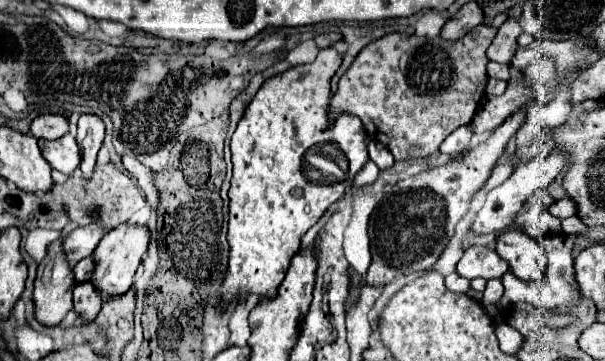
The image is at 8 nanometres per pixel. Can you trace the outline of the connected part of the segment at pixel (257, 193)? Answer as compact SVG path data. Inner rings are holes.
M324 48L314 62L288 68L268 78L238 122L230 142L234 164L232 186L228 190L230 216L226 236L230 258L218 294L220 310L226 310L234 300L242 300L242 296L276 296L292 256L300 250L300 238L322 218L326 208L352 186L354 176L368 160L368 136L356 116L344 114L336 120L332 130L326 128L330 80L340 68L340 62L342 56L334 48ZM326 142L336 144L348 160L346 178L332 184L310 182L302 172L304 152Z

